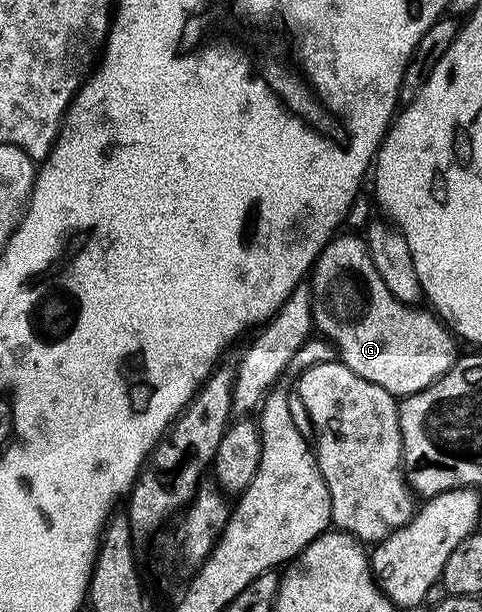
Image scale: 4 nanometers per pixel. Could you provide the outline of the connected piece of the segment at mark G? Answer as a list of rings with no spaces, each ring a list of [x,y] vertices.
[[[337,233],[325,244],[310,271],[313,327],[336,347],[339,361],[350,368],[350,372],[358,372],[362,380],[370,380],[370,384],[378,384],[378,388],[386,388],[386,392],[397,396],[422,392],[456,363],[458,351],[452,347],[453,335],[431,309],[420,310],[398,301],[390,288],[386,288],[382,276],[378,276],[378,268],[374,268],[374,260],[370,260],[367,241],[361,235],[359,238],[356,234],[344,233]]]

